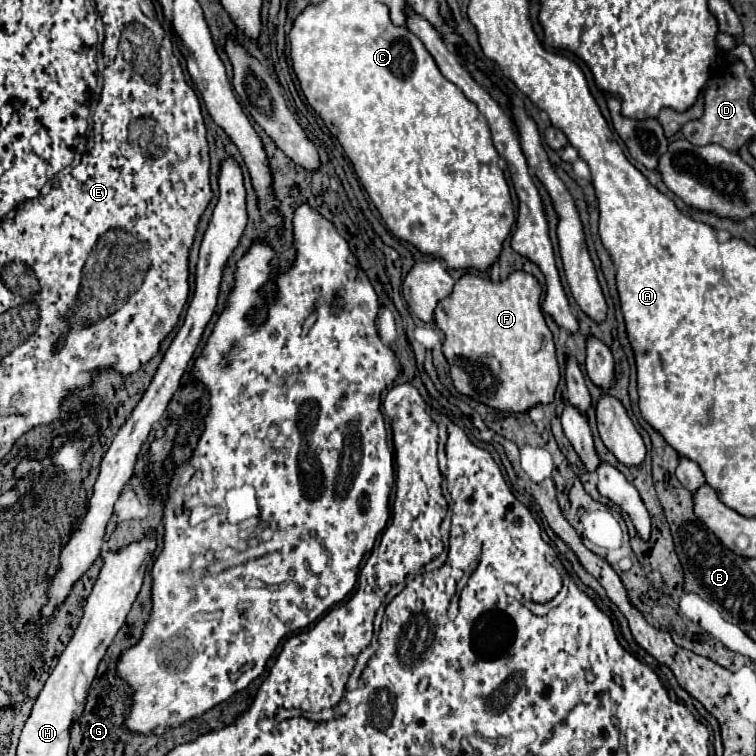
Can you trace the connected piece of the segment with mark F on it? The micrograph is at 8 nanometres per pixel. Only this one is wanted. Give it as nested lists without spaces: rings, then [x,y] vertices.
[[[514,271],[498,283],[474,273],[464,273],[456,281],[454,291],[436,305],[434,321],[446,335],[442,351],[450,363],[454,387],[460,393],[488,407],[512,413],[524,413],[538,403],[550,403],[554,399],[556,385],[560,381],[560,367],[556,361],[552,333],[540,309],[540,295],[540,283],[526,271]]]

